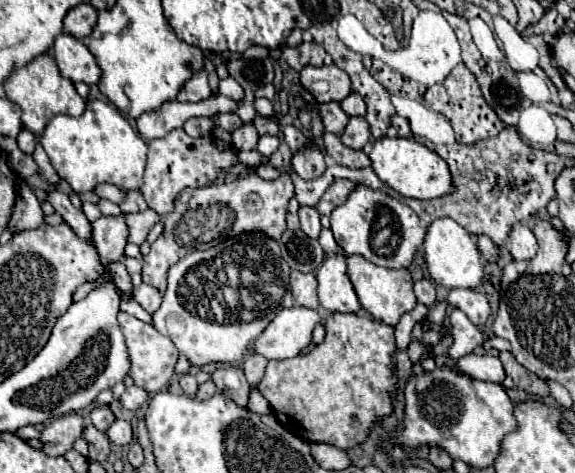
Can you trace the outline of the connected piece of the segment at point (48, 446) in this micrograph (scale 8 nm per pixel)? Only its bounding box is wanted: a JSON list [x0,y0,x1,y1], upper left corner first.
[40,412,84,456]

